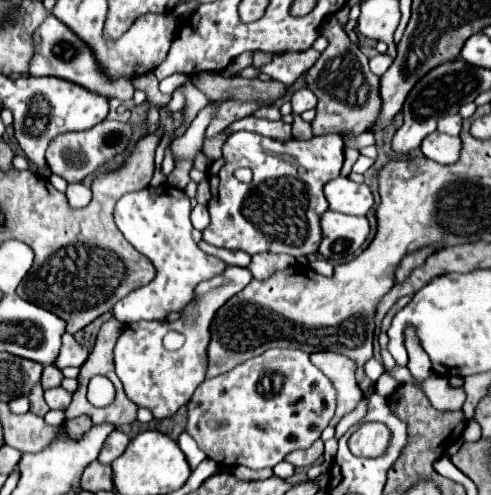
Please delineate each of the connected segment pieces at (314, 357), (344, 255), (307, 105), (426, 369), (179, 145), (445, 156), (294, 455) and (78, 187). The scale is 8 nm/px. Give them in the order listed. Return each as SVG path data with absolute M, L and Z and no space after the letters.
M314 352L310 354L310 360L336 388L336 414L330 420L330 426L336 426L338 420L354 410L356 404L362 400L362 390L354 380L356 364L336 352Z
M324 212L320 220L322 242L318 254L334 262L350 262L362 252L362 244L370 234L370 224L362 216L348 216L340 212Z
M300 88L300 90L296 90L294 94L292 94L292 110L294 112L298 112L300 110L300 114L304 112L304 110L310 110L310 108L316 108L316 96L308 90L308 88Z
M408 334L408 370L412 372L414 380L426 380L428 376L432 376L432 368L430 368L430 360L428 356L422 352L420 344L416 344L416 336Z
M208 104L196 116L196 120L190 124L188 132L182 138L178 138L178 140L172 142L172 154L174 154L174 158L192 158L194 160L200 154L200 148L202 148L202 142L204 142L204 130L210 124L212 112L214 112L216 106L218 104Z
M442 132L428 134L420 146L426 158L432 158L434 162L440 162L440 164L454 164L460 156L460 148L462 148L462 142L458 136L448 136Z
M316 440L310 448L306 450L294 450L286 456L286 460L294 466L312 466L324 452L324 442L322 440Z
M68 184L66 198L68 198L70 208L84 208L90 202L92 192L86 184Z

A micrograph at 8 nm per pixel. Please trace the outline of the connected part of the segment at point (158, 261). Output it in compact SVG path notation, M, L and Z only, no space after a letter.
M162 184L158 188L148 186L118 200L114 208L114 220L120 232L140 254L150 258L156 268L156 278L150 284L130 292L114 306L112 314L122 324L132 324L140 320L162 322L170 312L182 312L194 300L194 288L202 280L210 280L226 270L226 264L220 258L208 256L192 240L194 228L190 221L191 210L186 192L168 184Z

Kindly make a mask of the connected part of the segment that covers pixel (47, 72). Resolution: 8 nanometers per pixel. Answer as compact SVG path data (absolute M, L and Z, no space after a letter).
M52 14L40 24L40 28L36 28L34 50L36 50L36 54L30 60L30 74L32 76L56 76L56 78L64 78L74 84L80 84L92 92L120 98L122 102L132 100L132 94L134 94L132 80L130 78L118 78L118 80L106 78L100 72L90 48L78 36L72 36L72 32L68 32L68 28L64 28L64 24L60 24L60 20L56 20Z

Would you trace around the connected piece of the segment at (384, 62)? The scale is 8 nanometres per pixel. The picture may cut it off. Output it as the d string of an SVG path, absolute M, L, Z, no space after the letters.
M378 54L378 56L370 58L370 70L378 76L382 76L390 68L390 64L392 64L392 58L388 54Z

